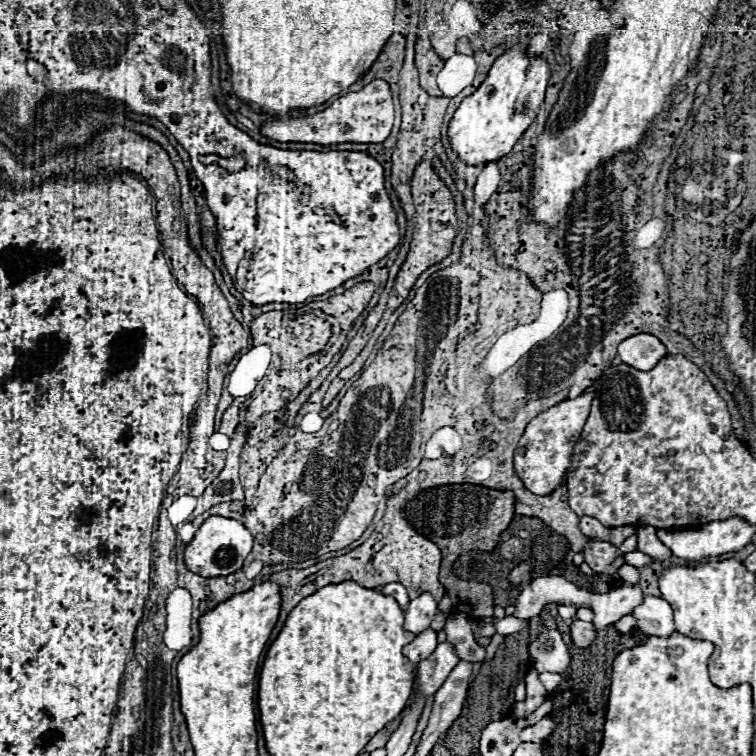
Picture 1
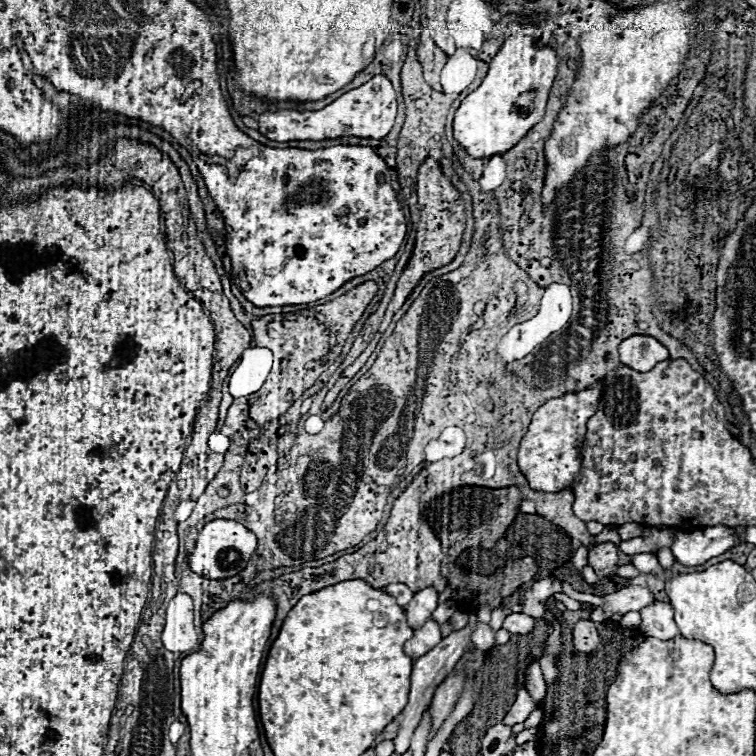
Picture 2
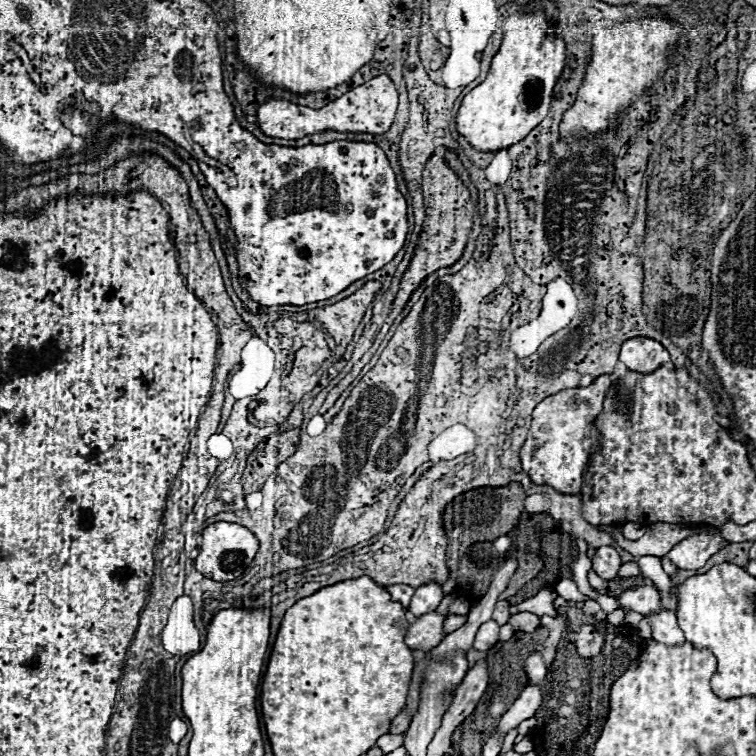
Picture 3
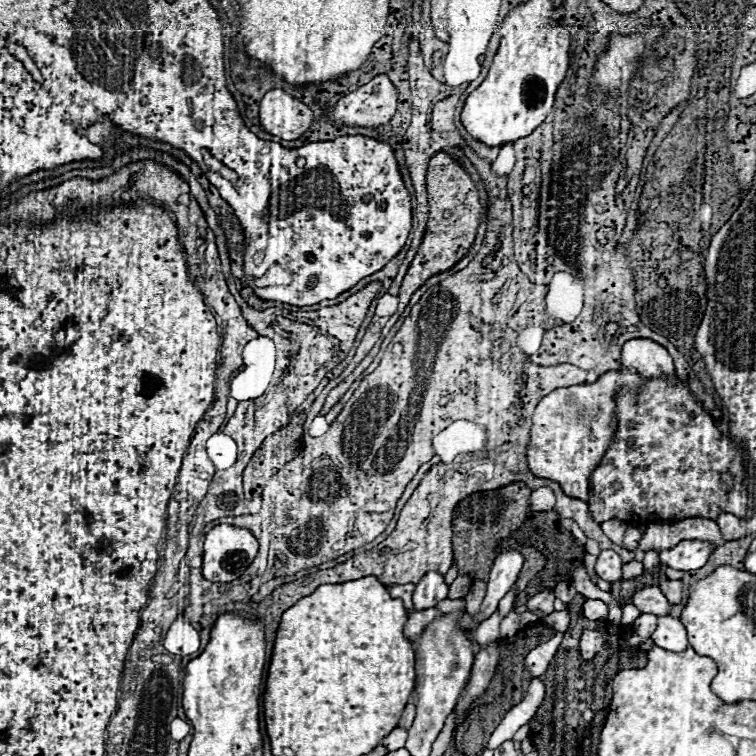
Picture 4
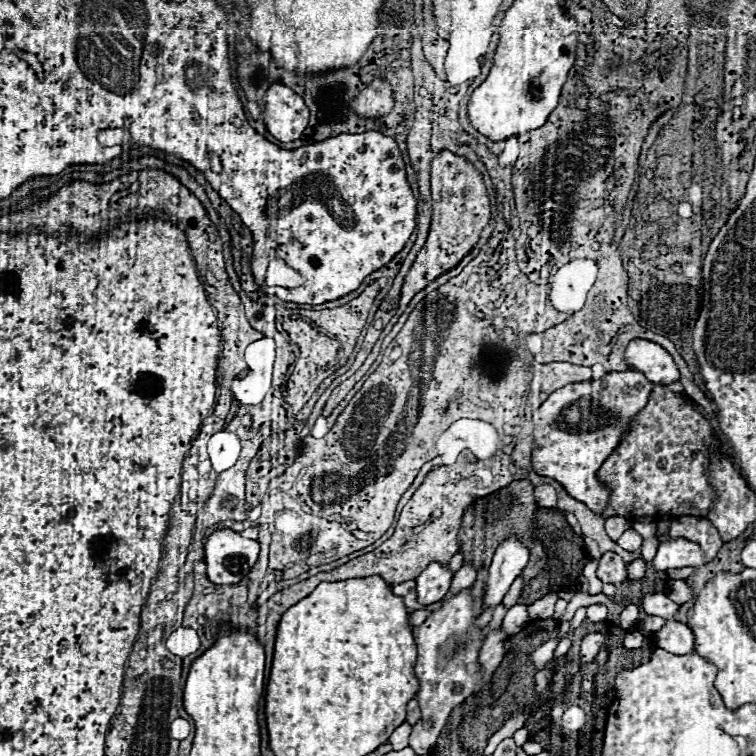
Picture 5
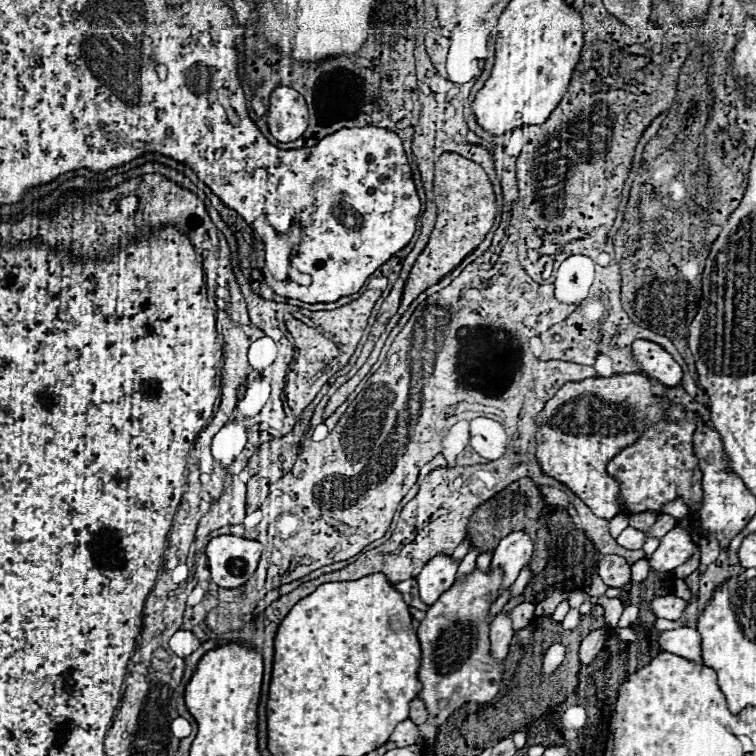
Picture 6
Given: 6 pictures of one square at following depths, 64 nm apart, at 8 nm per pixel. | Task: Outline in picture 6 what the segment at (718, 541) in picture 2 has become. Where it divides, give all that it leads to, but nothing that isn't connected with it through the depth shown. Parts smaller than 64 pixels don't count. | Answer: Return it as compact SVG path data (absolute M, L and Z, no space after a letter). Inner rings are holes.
M674 526L664 538L660 538L660 546L648 560L652 570L670 572L676 570L680 564L684 564L692 556L694 548L696 546L688 536L688 532L680 526Z

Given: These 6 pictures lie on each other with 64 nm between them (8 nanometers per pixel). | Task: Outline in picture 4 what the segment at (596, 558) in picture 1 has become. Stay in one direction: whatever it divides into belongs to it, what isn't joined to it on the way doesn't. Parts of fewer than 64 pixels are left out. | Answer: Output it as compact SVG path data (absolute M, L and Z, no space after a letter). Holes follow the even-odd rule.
M602 550L596 562L596 574L602 580L616 582L622 580L622 560L614 550Z

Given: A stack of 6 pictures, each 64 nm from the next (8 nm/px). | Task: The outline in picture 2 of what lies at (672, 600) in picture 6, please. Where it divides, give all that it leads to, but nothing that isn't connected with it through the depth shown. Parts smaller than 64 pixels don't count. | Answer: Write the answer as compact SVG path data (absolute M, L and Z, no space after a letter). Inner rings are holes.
M626 586L614 594L604 596L606 604L600 606L604 610L604 618L608 620L612 614L626 614L630 610L640 612L644 606L654 602L654 594L646 586Z

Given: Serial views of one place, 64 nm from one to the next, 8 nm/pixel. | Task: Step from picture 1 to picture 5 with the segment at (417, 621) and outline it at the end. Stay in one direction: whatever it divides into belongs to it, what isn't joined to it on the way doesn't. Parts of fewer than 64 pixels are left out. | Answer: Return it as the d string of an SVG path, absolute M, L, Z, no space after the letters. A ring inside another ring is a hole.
M432 562L418 578L416 578L416 590L418 590L418 602L428 606L434 602L440 602L452 582L452 570L440 562Z

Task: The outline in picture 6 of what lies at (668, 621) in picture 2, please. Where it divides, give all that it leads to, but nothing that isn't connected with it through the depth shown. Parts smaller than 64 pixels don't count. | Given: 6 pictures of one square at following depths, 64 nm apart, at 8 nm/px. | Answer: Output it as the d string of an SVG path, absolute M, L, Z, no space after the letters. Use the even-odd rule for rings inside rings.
M676 628L660 634L658 644L664 652L678 654L692 662L702 662L702 638L696 628Z

